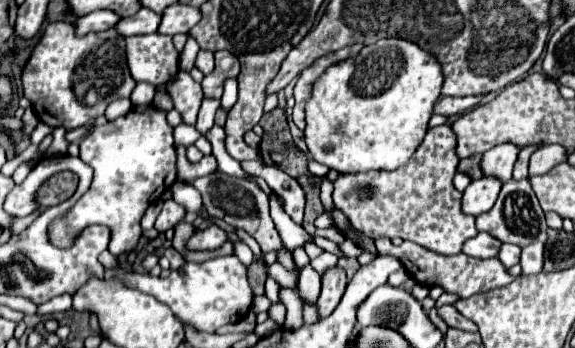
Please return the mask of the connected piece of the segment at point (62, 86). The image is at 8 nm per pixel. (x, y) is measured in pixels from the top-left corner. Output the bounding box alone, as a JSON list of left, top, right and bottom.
[22,20,136,130]

